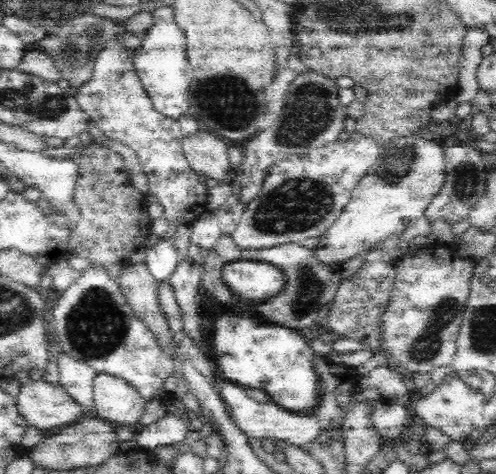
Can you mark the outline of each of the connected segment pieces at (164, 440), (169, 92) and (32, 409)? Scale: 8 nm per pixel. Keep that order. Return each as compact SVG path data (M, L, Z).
M164 416L146 425L135 435L139 449L156 450L162 446L173 446L182 442L186 436L187 424L177 416Z
M162 4L152 10L152 25L143 38L140 46L130 50L131 63L145 89L152 106L164 117L180 120L189 116L188 84L192 80L192 70L188 70L186 60L186 36L184 30L178 28L174 20L174 10L171 4Z
M40 380L24 382L16 400L16 407L24 420L43 432L77 423L82 420L85 410L63 387Z

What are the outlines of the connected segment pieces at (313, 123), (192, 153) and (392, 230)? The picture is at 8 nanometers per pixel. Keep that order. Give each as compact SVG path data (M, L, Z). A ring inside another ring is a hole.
M302 68L302 72L297 75L289 74L287 79L289 85L280 116L265 130L259 130L256 135L251 136L250 142L242 148L236 193L244 204L256 200L266 176L274 166L290 158L306 156L308 150L324 148L336 142L338 136L344 132L344 122L348 114L342 109L344 104L338 97L339 86L335 80L306 68Z
M200 128L194 136L182 142L184 156L193 171L218 181L228 178L234 164L228 157L228 145L221 137Z
M422 131L386 144L376 164L354 188L338 222L320 237L321 243L314 248L317 258L323 264L340 266L364 250L376 248L382 240L400 234L408 224L423 216L446 184L444 150L440 141Z

